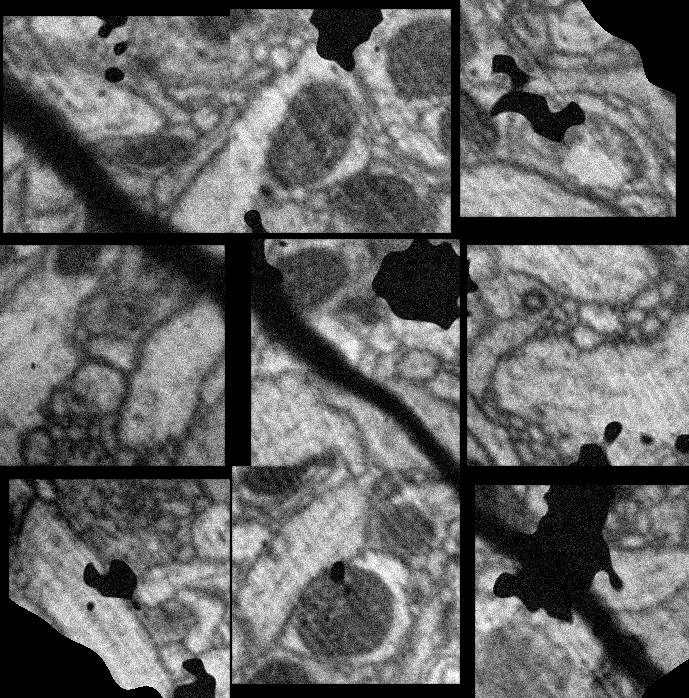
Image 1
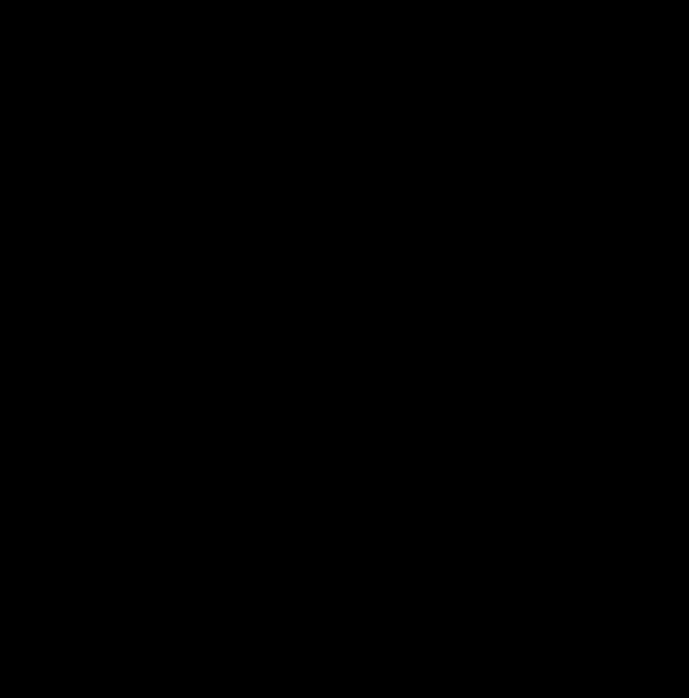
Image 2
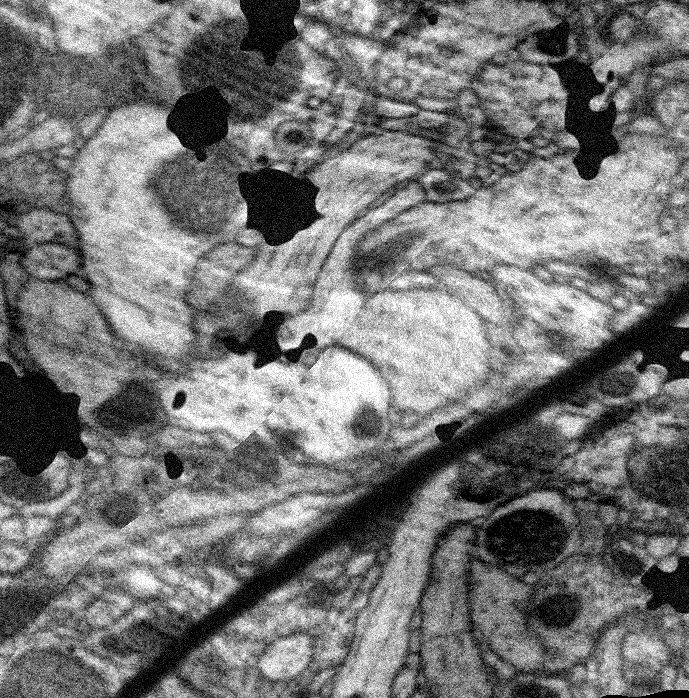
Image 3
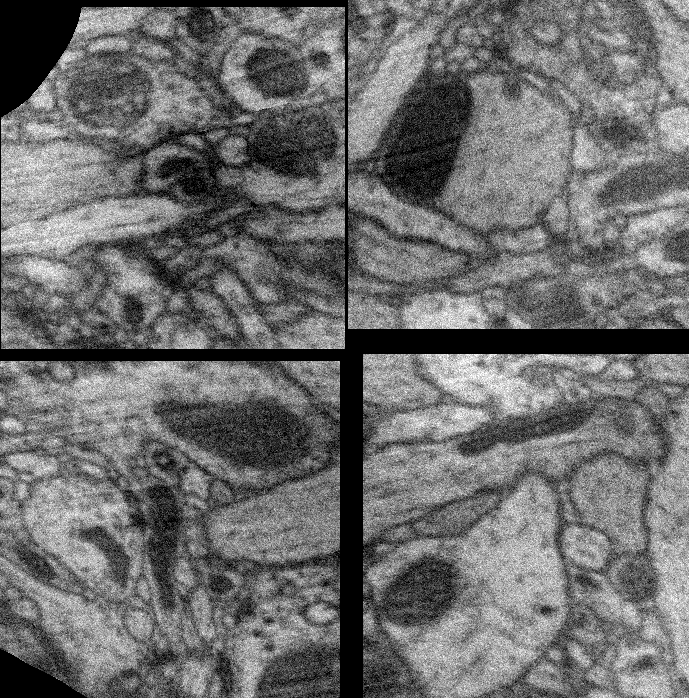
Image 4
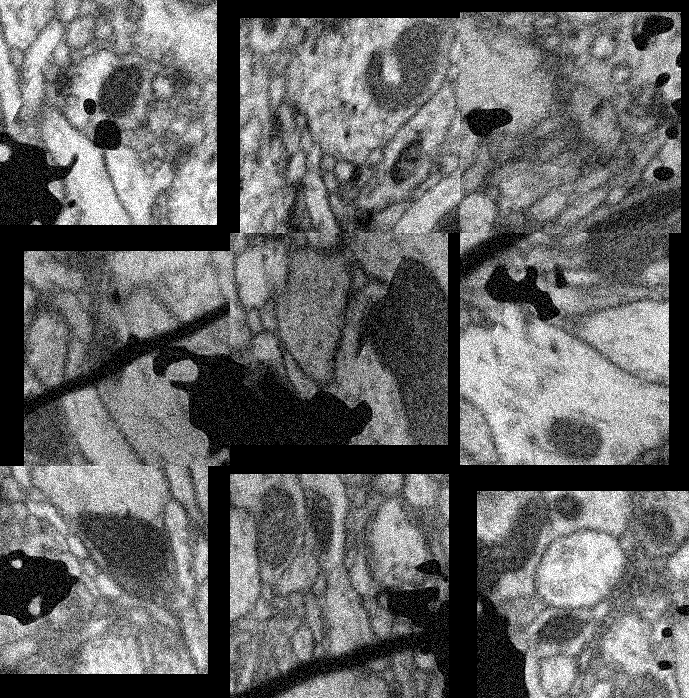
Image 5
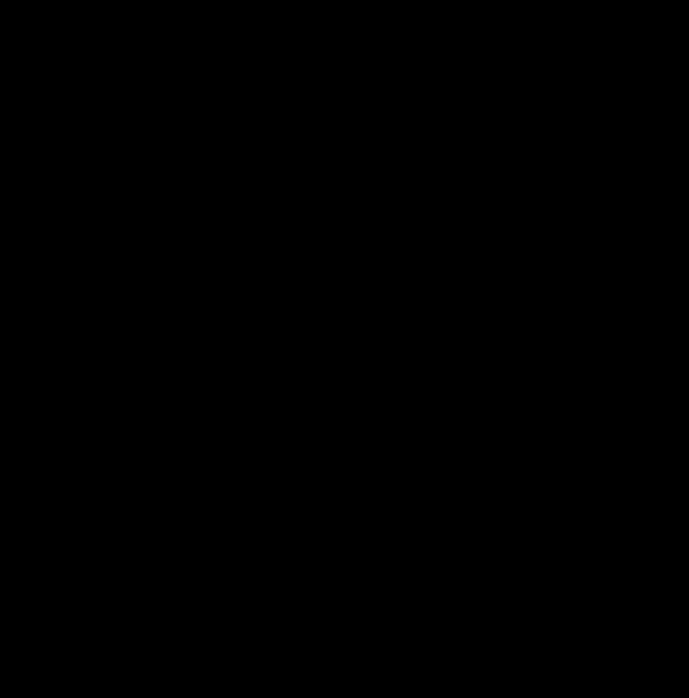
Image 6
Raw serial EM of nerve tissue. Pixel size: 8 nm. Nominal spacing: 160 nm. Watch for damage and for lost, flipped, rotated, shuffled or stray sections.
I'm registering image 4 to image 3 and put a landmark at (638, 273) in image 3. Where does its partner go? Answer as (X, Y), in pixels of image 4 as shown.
(67, 334)

